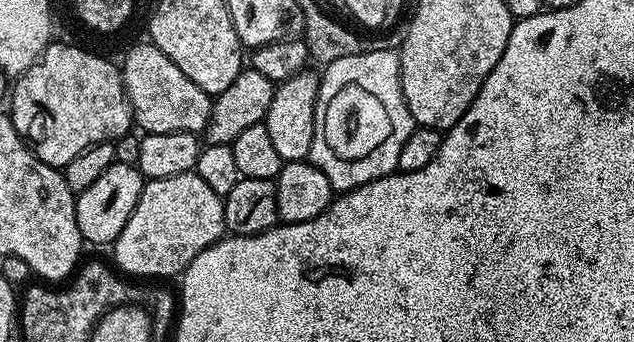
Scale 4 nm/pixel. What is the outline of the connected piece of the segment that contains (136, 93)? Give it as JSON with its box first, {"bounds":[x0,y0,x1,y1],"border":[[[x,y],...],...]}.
{"bounds":[120,41,213,134],"border":[[[144,41],[138,47],[133,47],[125,55],[125,60],[120,60],[121,80],[125,86],[125,96],[129,98],[129,107],[133,110],[134,124],[144,134],[151,133],[179,133],[180,131],[192,131],[194,133],[204,132],[206,125],[211,117],[211,109],[213,108],[213,99],[203,89],[199,89],[199,85],[195,85],[195,81],[191,81],[191,77],[187,77],[187,73],[183,73],[183,69],[179,69],[179,65],[175,65],[175,61],[171,61],[171,57],[167,57],[167,53],[163,53],[163,49],[159,49],[152,41]]]}

